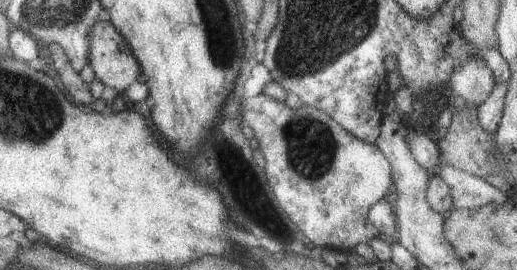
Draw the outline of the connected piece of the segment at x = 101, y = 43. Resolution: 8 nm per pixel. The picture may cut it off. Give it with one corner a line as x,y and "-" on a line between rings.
96,20
88,32
88,64
94,71
95,79
121,94
132,82
141,79
140,68
124,38
109,22

